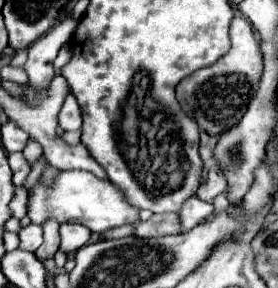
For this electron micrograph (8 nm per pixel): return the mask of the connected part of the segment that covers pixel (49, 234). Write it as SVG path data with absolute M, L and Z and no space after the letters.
M44 222L42 228L44 228L44 242L42 242L42 246L36 250L36 258L38 258L40 262L46 262L46 260L54 258L58 246L60 246L60 236L58 236L60 224L58 224L58 222Z

